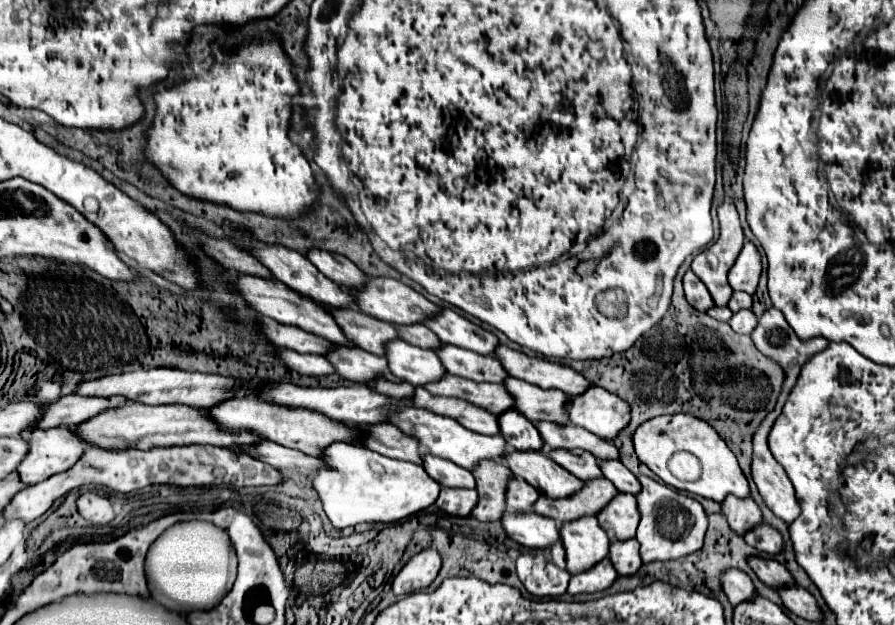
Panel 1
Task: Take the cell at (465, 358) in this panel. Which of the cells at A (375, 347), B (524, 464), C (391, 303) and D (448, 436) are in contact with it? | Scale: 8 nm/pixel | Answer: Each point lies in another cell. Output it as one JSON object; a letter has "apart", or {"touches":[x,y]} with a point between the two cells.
{"A":"apart","B":"apart","C":"apart","D":"apart"}

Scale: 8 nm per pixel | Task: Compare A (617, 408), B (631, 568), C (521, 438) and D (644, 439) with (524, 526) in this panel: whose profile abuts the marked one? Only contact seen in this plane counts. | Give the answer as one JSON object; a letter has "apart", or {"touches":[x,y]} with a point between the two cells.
{"A":"apart","B":"apart","C":"apart","D":"apart"}

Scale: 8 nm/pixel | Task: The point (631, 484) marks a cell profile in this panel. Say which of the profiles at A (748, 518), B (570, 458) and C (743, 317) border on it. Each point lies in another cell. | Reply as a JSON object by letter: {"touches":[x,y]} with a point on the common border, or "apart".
{"A":"apart","B":{"touches":[601,469]},"C":"apart"}

